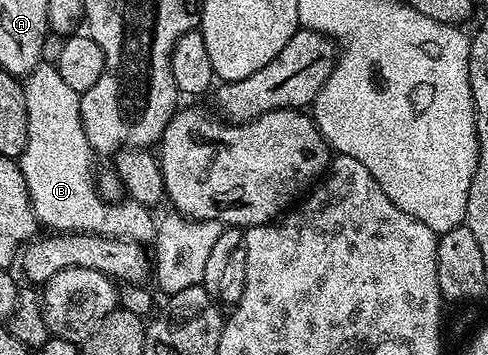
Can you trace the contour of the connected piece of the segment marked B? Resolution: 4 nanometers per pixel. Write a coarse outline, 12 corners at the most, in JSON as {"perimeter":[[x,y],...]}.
{"perimeter":[[41,63],[18,159],[41,226],[155,238],[153,210],[105,199],[80,94]]}

